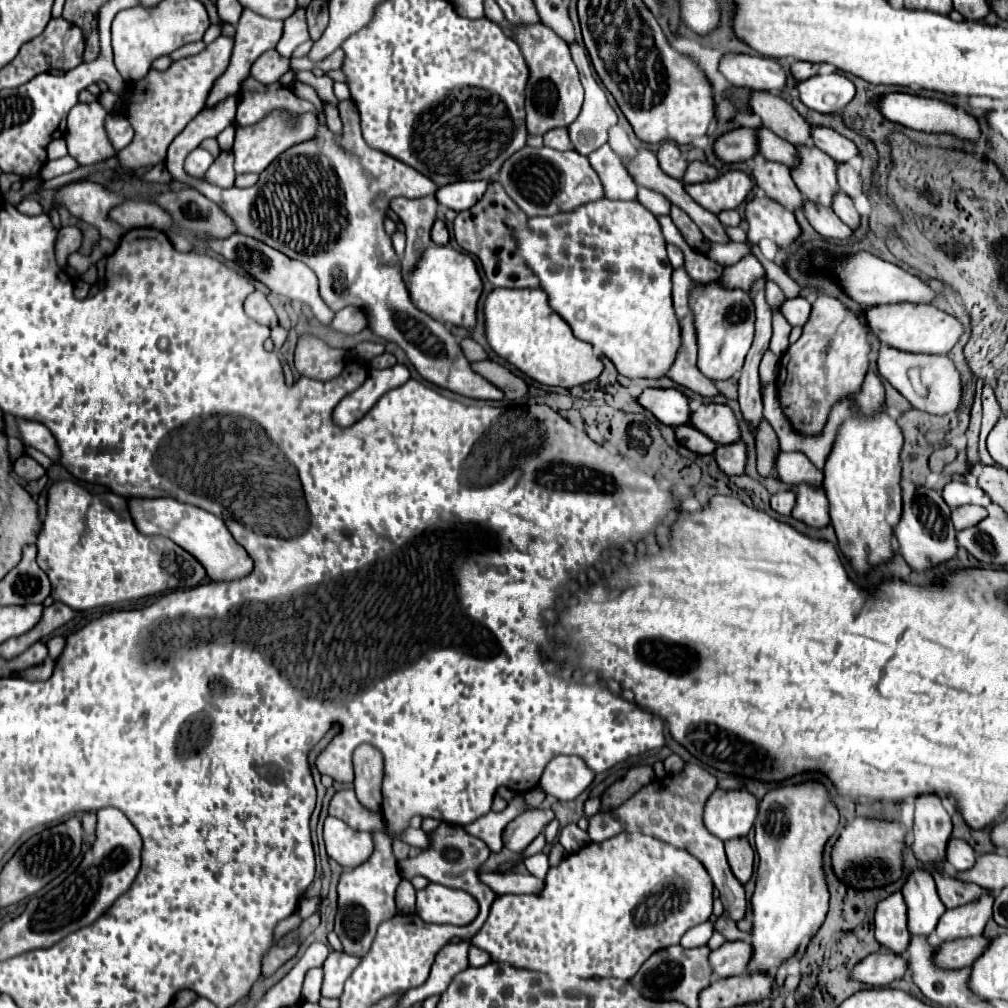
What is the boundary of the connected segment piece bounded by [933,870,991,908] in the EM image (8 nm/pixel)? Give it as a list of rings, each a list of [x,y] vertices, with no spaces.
[[[933,870],[933,878],[945,908],[957,908],[977,900],[981,894],[991,894],[989,890],[979,888],[977,884],[965,884],[963,880],[953,880],[953,876],[941,870]]]

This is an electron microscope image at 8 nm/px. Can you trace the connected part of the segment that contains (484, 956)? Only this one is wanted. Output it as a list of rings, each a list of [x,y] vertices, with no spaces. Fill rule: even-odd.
[[[469,946],[469,964],[471,966],[485,966],[485,964],[489,964],[491,960],[489,960],[489,954],[485,952],[485,950],[481,950],[481,948],[477,948],[477,946]]]

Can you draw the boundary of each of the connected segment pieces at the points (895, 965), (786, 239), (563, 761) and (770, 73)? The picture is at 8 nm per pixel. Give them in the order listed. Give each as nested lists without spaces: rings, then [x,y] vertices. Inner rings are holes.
[[[875,952],[861,960],[855,970],[853,978],[867,984],[867,986],[889,986],[893,980],[903,978],[905,974],[905,958],[893,956],[893,952]]]
[[[753,196],[745,206],[745,220],[749,222],[749,242],[757,244],[761,238],[773,240],[777,246],[789,246],[799,234],[799,224],[785,206],[767,196]]]
[[[557,756],[547,764],[539,786],[557,800],[575,800],[593,782],[593,776],[595,772],[579,756]]]
[[[725,54],[719,62],[719,72],[733,86],[769,92],[779,92],[787,80],[787,74],[773,58],[749,54]]]

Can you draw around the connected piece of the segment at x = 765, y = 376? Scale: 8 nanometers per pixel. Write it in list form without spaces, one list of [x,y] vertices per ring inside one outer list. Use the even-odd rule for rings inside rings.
[[[765,352],[763,360],[761,360],[761,366],[759,366],[761,392],[765,390],[767,384],[771,384],[771,382],[777,380],[777,364],[779,364],[779,358],[777,358],[773,352]]]

